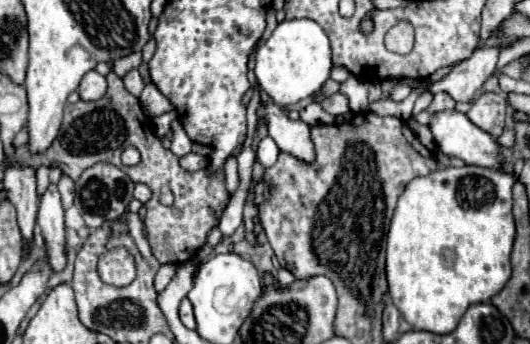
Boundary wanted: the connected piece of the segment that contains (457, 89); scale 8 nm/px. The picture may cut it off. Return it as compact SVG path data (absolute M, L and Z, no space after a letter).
M501 24L489 34L483 46L477 48L469 60L453 66L453 70L443 80L435 82L431 92L441 92L441 90L449 92L457 102L473 100L475 94L479 94L483 82L489 76L493 76L499 60L499 52L503 48L513 46L513 42L507 44L507 38L501 36L499 32L501 32Z

